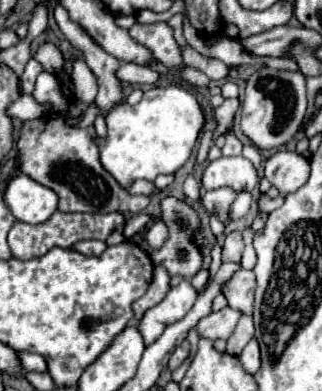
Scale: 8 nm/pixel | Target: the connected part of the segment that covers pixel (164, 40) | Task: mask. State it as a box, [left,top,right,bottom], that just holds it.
[129,22,183,68]

